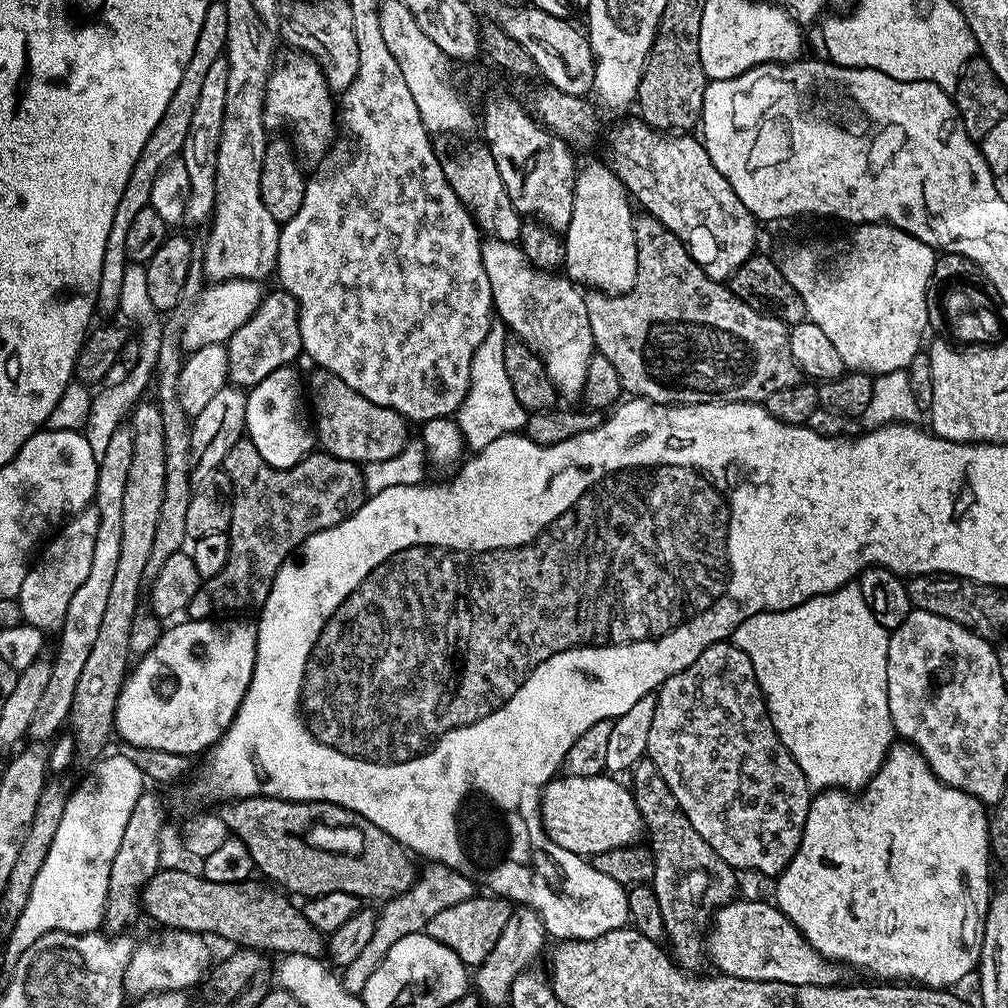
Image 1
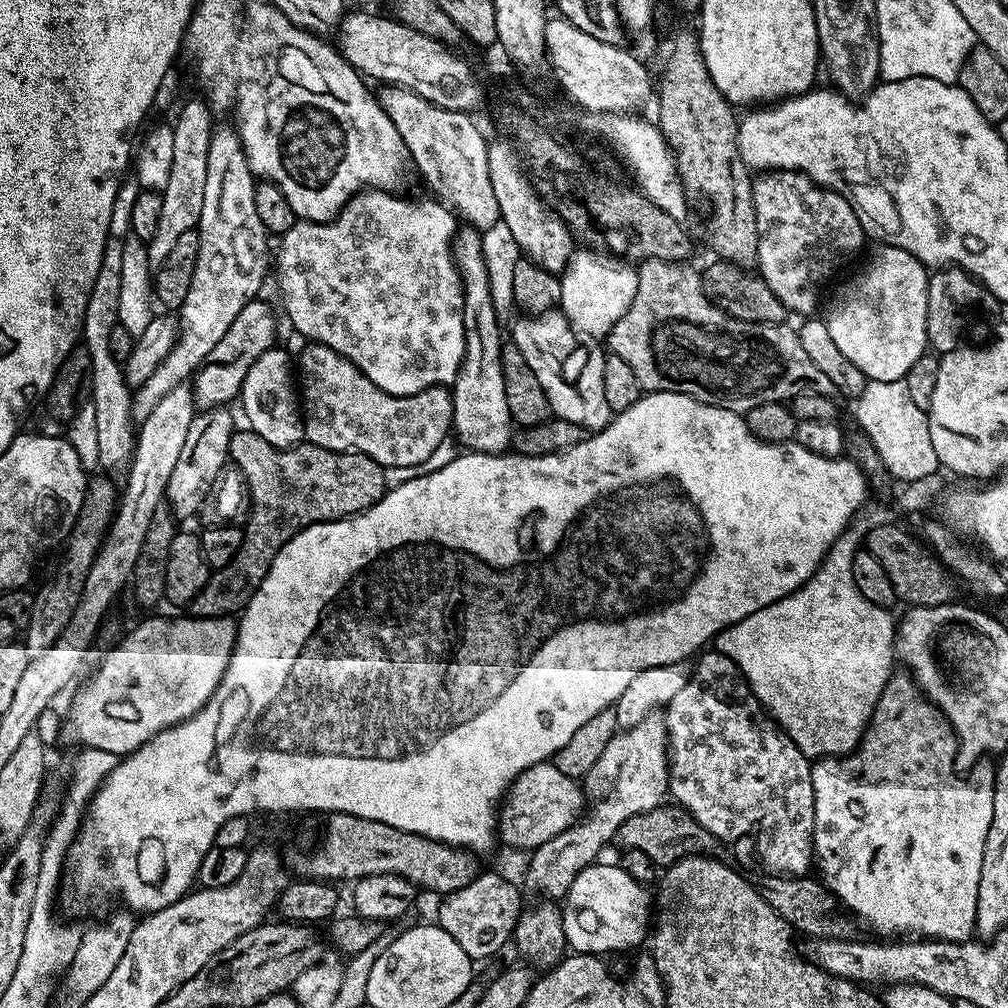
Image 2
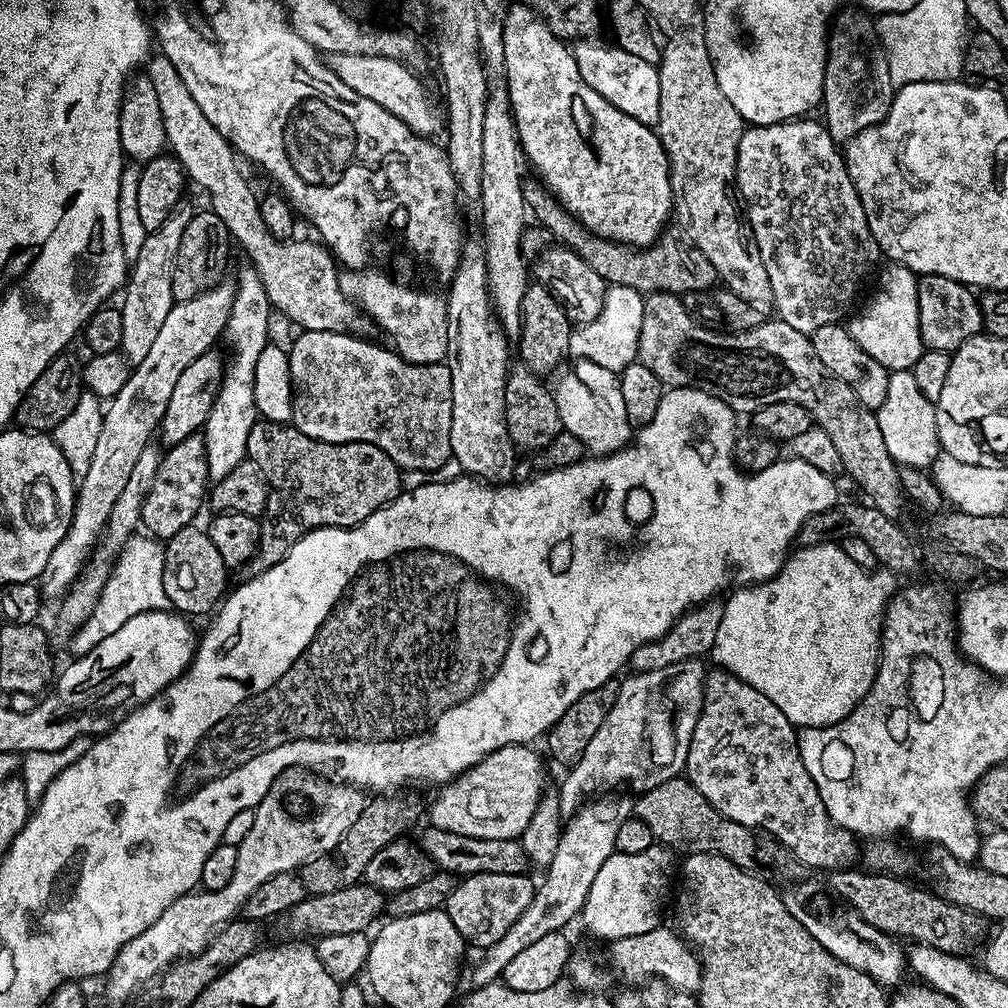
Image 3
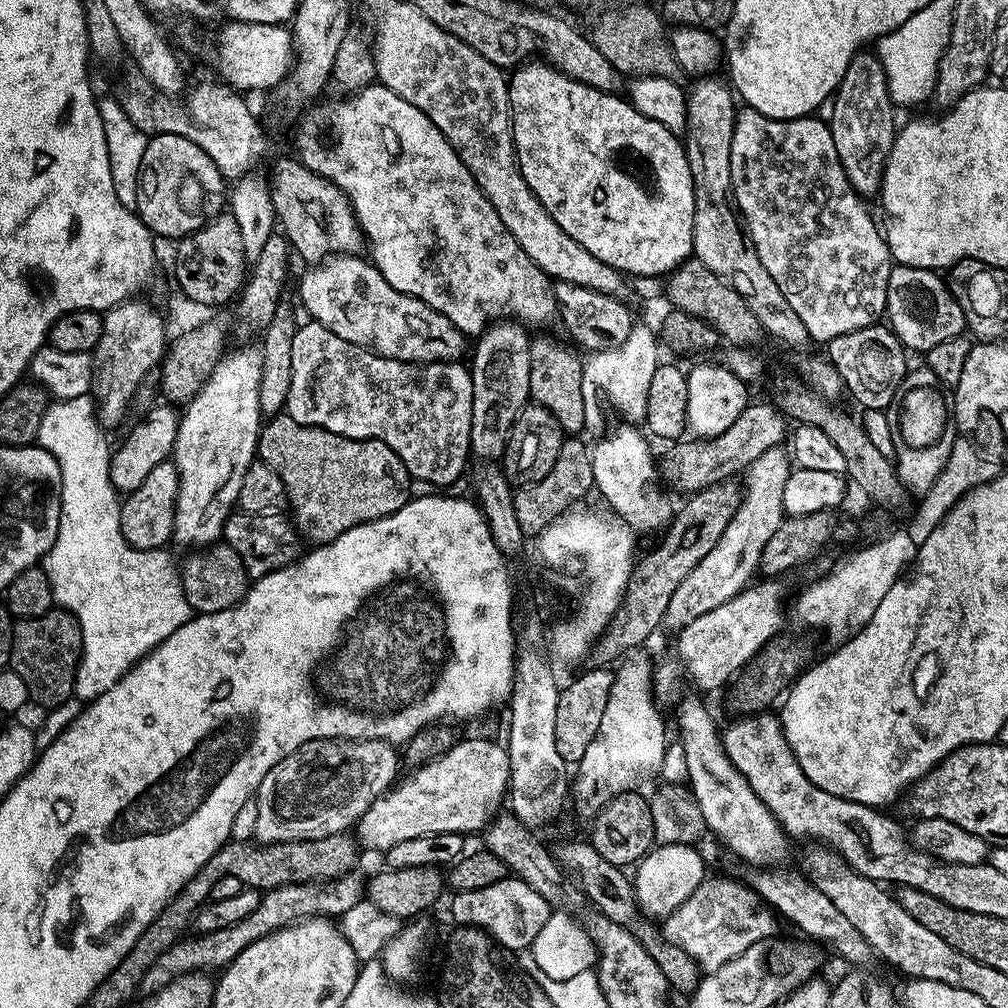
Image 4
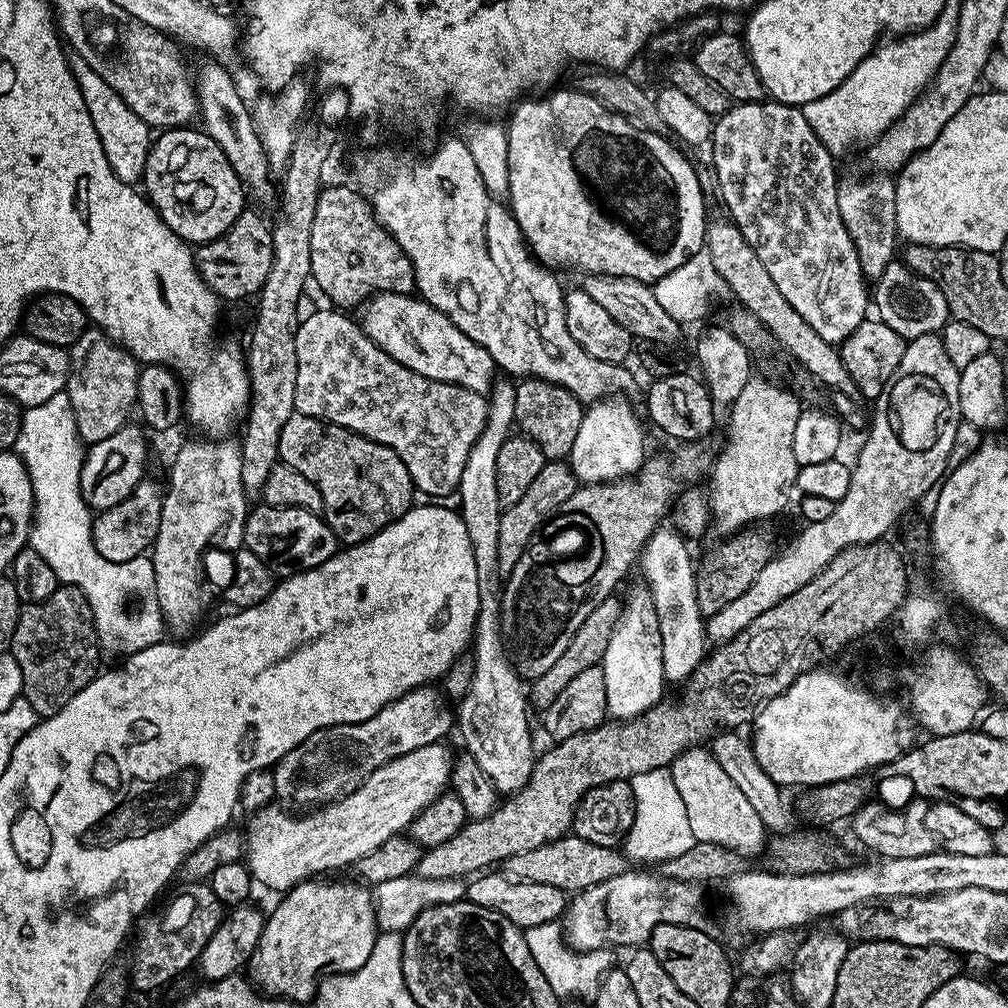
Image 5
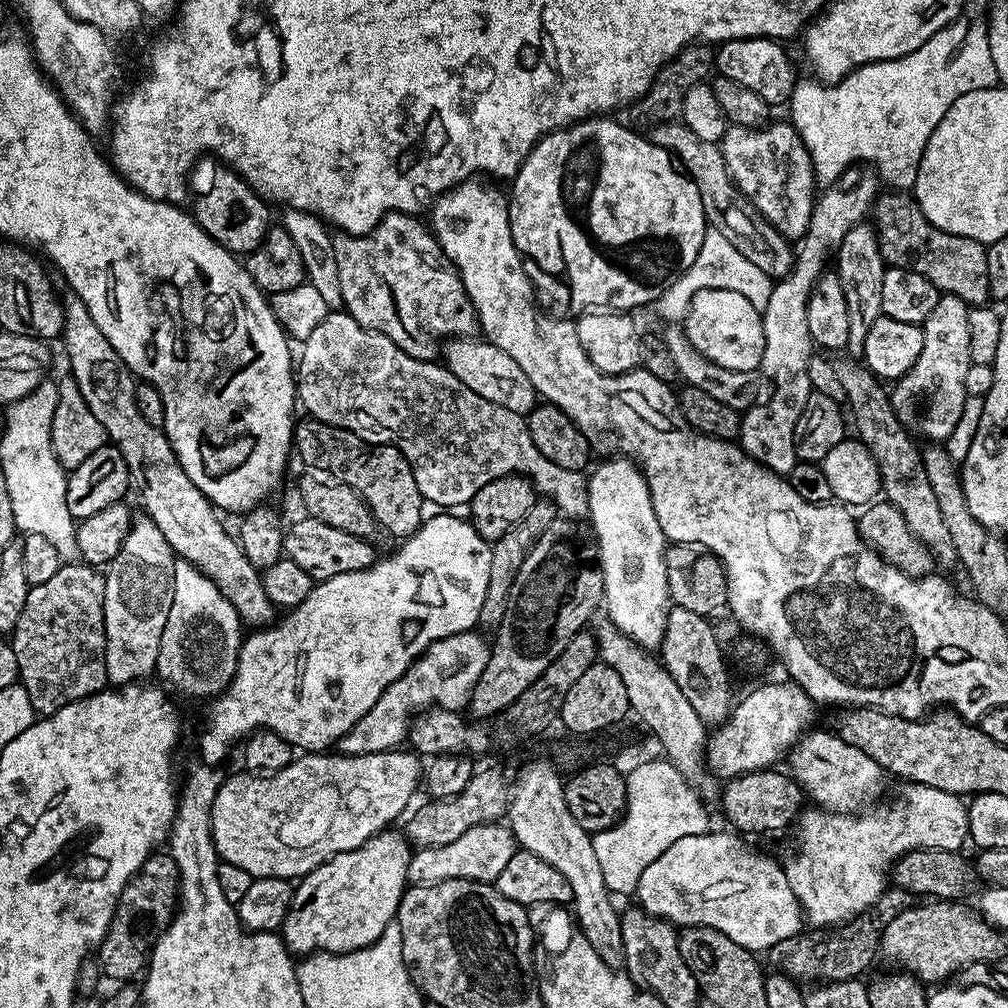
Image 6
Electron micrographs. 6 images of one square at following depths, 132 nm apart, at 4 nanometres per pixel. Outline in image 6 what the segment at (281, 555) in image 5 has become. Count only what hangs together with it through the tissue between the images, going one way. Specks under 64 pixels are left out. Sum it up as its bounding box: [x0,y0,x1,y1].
[283,515,378,582]

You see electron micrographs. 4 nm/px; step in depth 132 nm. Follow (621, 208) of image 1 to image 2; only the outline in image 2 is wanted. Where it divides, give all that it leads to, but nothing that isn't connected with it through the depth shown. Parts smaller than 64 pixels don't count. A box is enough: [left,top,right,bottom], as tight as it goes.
[559,251,639,337]

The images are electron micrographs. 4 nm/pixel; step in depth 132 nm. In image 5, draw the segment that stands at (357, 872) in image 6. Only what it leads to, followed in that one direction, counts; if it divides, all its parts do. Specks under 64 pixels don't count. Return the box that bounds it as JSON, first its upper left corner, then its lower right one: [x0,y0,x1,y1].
[250,878,378,1006]

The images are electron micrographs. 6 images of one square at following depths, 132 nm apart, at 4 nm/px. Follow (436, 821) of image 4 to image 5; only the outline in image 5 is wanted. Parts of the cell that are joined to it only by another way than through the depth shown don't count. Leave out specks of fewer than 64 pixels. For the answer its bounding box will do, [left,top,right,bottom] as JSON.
[246,742,454,894]

